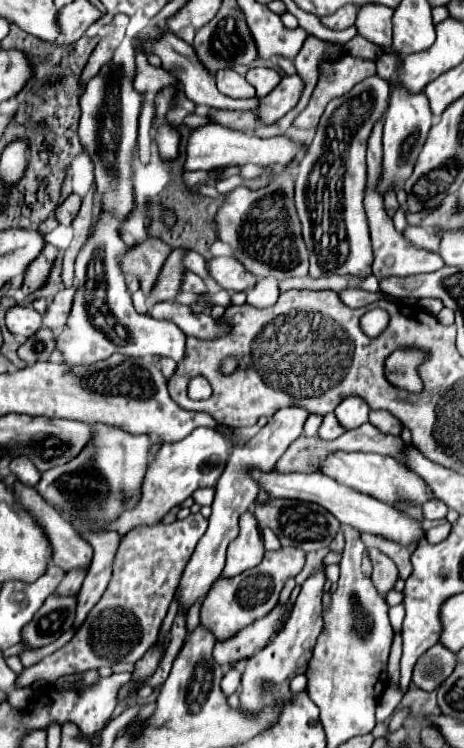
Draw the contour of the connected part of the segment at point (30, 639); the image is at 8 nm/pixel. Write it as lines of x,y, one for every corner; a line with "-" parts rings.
49,596
21,632
21,642
25,644
25,650
47,646
55,642
65,630
69,630
73,626
75,606
75,596

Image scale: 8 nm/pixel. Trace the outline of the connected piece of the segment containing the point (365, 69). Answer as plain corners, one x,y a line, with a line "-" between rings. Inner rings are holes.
349,54
341,56
333,64
321,64
321,78
311,94
307,108
299,116
295,116
293,126
295,128
315,128
329,100
343,96
357,82
373,74
375,74
375,62
353,58

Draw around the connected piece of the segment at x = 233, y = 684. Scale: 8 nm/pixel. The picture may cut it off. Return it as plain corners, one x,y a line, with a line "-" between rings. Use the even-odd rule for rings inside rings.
229,668
227,674
221,680
221,690
225,692
225,696
231,696
233,692
237,692
239,682
241,682
241,672
235,670
235,668

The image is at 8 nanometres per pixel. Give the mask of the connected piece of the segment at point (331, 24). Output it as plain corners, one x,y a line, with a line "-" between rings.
347,4
339,12
335,12
331,16
325,16
323,24
327,28
331,28
331,30
345,30
345,28
349,28
349,26
355,24
355,18
357,18
357,6

